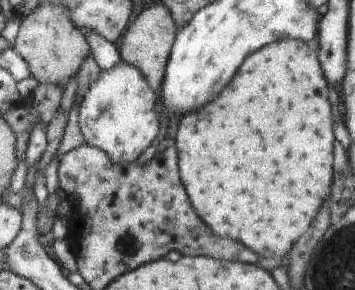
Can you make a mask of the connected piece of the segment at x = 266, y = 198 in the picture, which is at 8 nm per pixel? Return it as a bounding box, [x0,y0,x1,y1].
[175,38,333,257]

